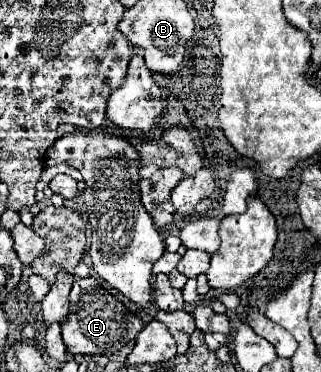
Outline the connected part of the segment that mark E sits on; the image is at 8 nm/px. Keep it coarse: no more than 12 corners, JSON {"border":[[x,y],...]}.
{"border":[[95,277],[75,279],[71,355],[113,355],[143,321]]}

